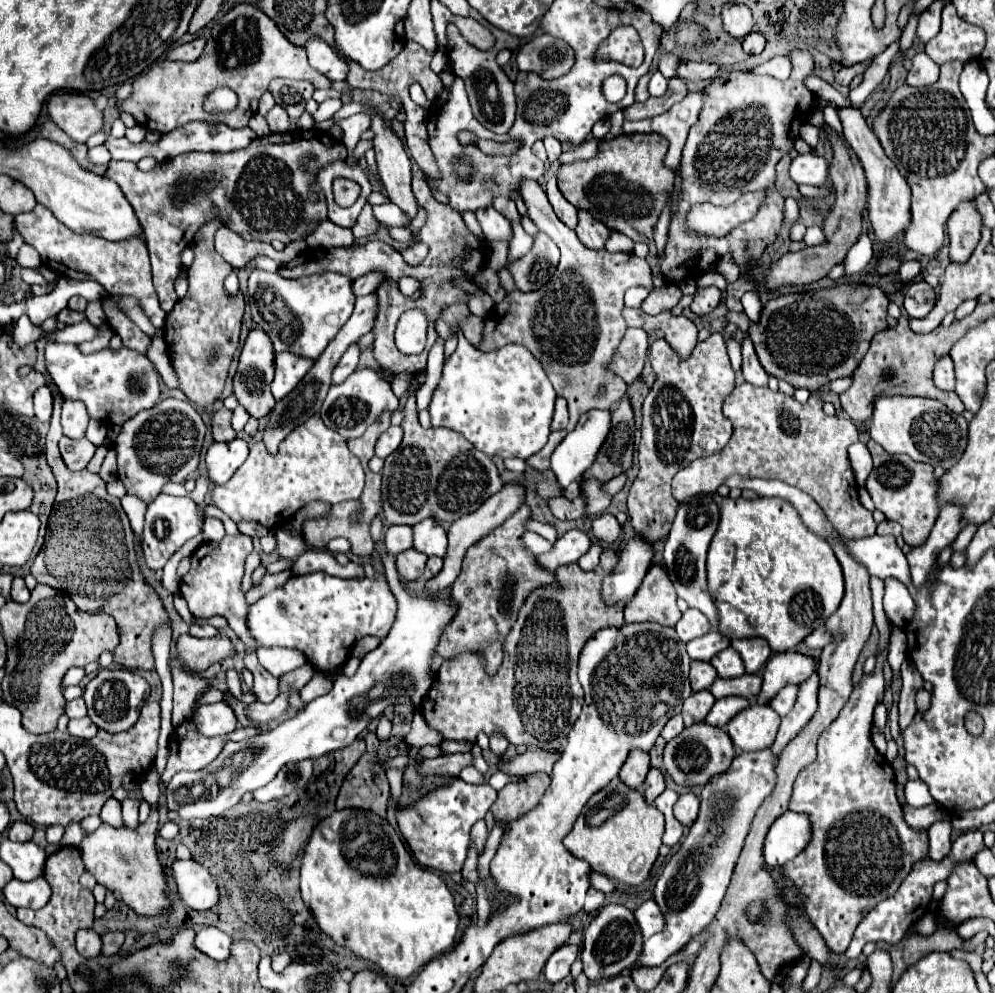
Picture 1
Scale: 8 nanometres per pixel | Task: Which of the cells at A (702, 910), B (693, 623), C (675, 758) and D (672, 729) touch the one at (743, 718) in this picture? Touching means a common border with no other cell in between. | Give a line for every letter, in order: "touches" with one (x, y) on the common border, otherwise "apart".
A: touches (754, 750)
B: apart
C: touches (730, 739)
D: apart

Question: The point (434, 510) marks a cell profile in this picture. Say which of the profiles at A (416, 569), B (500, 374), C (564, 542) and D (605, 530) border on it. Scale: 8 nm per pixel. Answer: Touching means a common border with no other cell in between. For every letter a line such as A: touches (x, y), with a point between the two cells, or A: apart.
A: apart
B: touches (464, 438)
C: apart
D: apart

